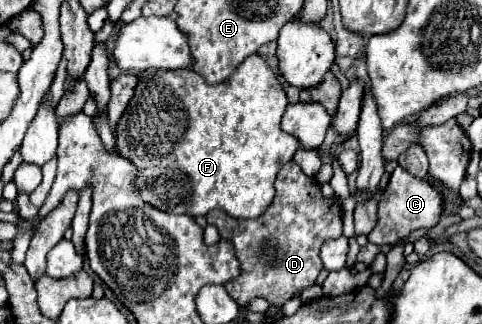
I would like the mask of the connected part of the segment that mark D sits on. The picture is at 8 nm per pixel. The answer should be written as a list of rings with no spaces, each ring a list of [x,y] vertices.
[[[290,160],[280,168],[274,188],[274,200],[254,220],[238,220],[222,210],[210,210],[210,214],[206,214],[208,224],[218,228],[220,238],[232,242],[234,256],[240,262],[240,276],[224,284],[240,308],[258,296],[278,308],[288,298],[312,286],[322,270],[318,256],[322,242],[342,234],[340,202],[336,198],[324,198],[318,182],[306,176],[296,162]]]

